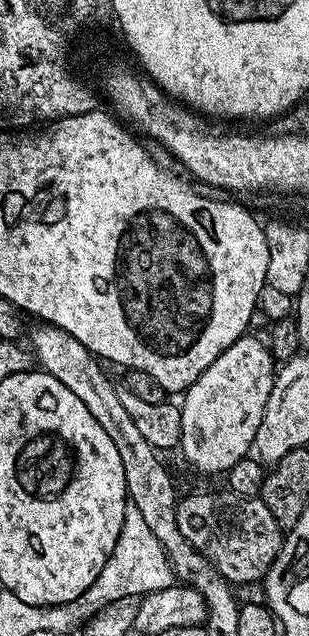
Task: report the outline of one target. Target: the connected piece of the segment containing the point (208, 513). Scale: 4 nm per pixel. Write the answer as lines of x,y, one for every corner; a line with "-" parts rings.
227,490
200,492
197,496
177,499
178,528
194,550
201,552
233,586
261,583
278,558
285,533
266,510
263,500
255,496
239,496

